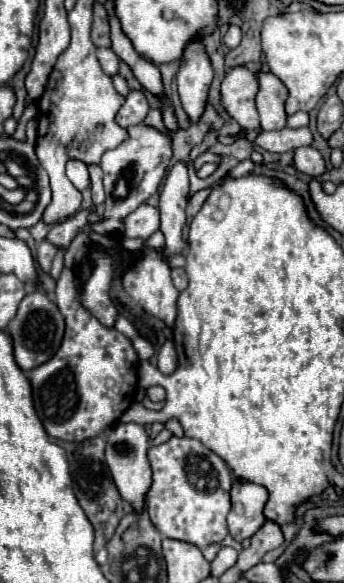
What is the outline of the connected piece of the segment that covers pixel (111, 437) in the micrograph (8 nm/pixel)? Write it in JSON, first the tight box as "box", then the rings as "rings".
{"box":[105,423,151,511],"rings":[[[125,423],[115,425],[107,435],[107,449],[105,459],[109,465],[109,471],[113,475],[113,481],[125,501],[133,505],[135,511],[143,509],[143,499],[151,487],[151,467],[147,461],[147,449],[149,449],[149,437],[139,423]]]}

